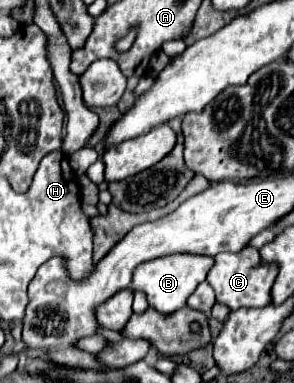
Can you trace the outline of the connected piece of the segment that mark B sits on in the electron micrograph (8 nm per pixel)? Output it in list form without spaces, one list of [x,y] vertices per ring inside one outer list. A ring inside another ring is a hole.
[[[171,254],[165,258],[155,258],[143,262],[133,272],[131,288],[139,290],[147,296],[151,308],[161,314],[173,314],[175,310],[185,306],[185,300],[195,292],[195,288],[207,278],[209,268],[213,266],[213,258],[207,256],[193,256],[193,254]]]

